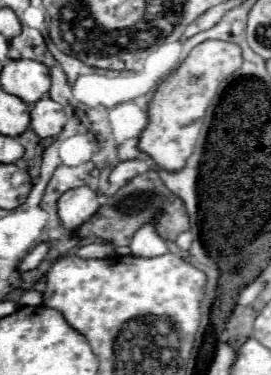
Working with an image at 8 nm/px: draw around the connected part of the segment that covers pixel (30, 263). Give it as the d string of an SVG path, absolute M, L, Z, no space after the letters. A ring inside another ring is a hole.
M39 244L35 246L19 264L17 264L17 272L27 272L27 270L33 270L39 266L39 262L47 256L47 244Z

